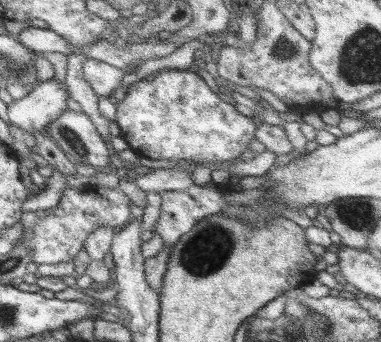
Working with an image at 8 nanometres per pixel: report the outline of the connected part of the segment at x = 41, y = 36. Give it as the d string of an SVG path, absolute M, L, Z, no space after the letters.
M29 26L23 29L18 35L17 40L31 50L35 55L44 55L47 53L63 53L68 56L68 53L73 53L75 49L69 41L58 35L56 32L38 27Z

